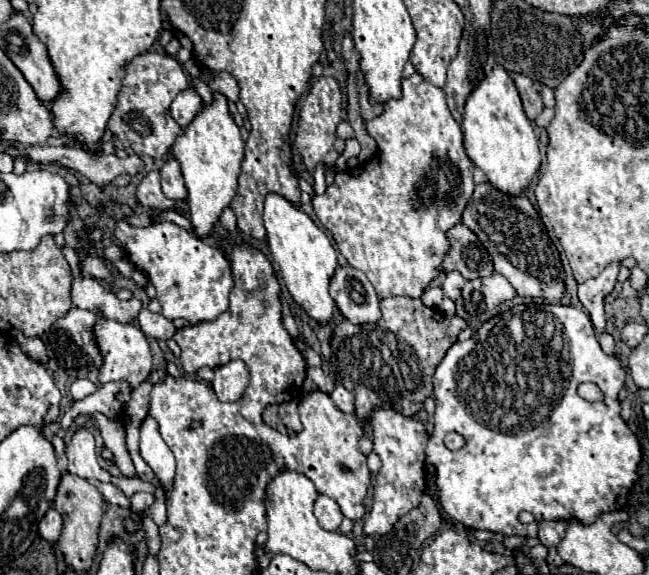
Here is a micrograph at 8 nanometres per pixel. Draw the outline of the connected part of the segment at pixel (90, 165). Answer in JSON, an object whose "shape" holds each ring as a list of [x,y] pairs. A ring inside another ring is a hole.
{"shape":[[[25,146],[25,148],[11,148],[9,154],[11,156],[27,154],[29,160],[41,162],[41,164],[59,162],[59,164],[83,174],[85,178],[89,178],[90,182],[97,184],[101,190],[121,172],[135,176],[145,170],[145,164],[137,154],[129,154],[127,158],[121,160],[115,154],[91,154],[87,150],[75,150],[69,146],[59,146],[59,148]]]}

